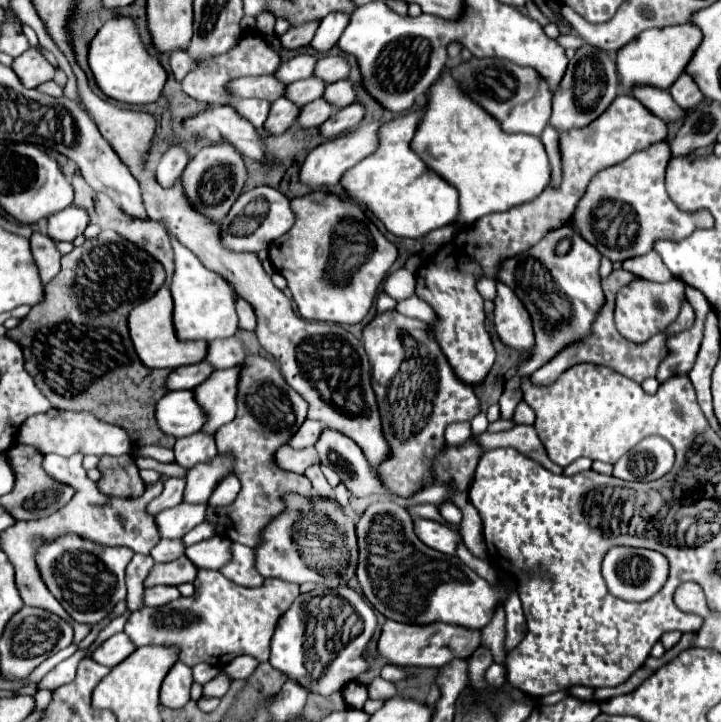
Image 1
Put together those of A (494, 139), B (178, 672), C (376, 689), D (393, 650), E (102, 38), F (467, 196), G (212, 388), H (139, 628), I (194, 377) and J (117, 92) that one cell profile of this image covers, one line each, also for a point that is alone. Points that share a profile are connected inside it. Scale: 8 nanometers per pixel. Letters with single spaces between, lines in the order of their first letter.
A F
B
C
D
E J
G
H
I

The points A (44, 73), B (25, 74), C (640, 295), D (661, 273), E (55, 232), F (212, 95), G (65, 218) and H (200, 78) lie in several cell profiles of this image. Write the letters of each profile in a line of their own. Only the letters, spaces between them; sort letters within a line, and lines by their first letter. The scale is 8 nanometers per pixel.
A B
C
D
E G
F H

